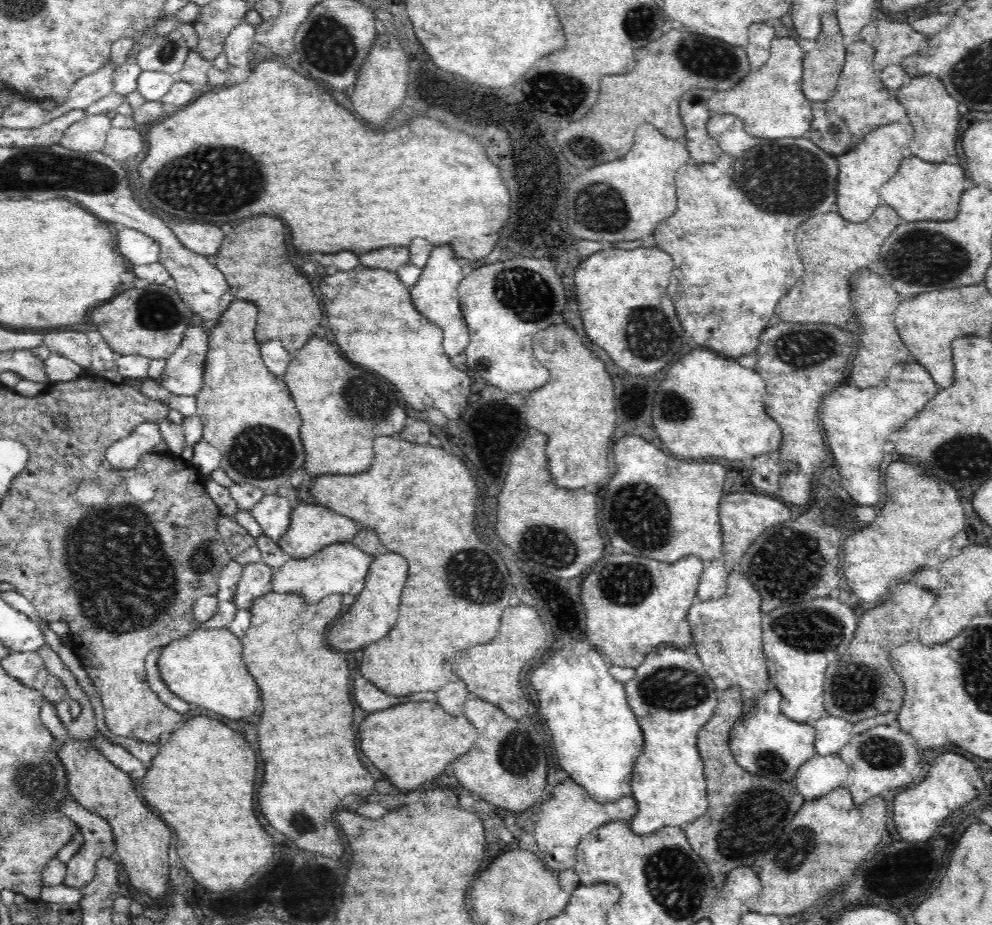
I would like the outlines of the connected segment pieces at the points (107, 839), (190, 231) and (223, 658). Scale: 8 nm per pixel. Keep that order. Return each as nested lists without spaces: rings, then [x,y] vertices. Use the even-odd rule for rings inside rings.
[[[73,798],[57,800],[57,803],[58,806],[54,806],[51,812],[72,819],[83,836],[82,846],[76,856],[66,864],[63,885],[82,889],[93,880],[96,863],[103,858],[106,848],[114,843],[114,835],[106,820],[86,811]]]
[[[170,224],[184,248],[200,256],[215,257],[222,246],[225,235],[214,224]]]
[[[227,627],[194,629],[186,636],[161,649],[157,661],[159,674],[170,692],[185,702],[206,708],[230,720],[250,716],[258,706],[258,688],[243,661],[243,646],[239,637]]]

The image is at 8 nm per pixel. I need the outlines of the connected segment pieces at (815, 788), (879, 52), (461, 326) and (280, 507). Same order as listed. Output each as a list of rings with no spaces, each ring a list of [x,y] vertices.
[[[837,755],[815,756],[800,767],[792,783],[806,800],[820,798],[834,788],[844,786],[850,772]]]
[[[876,20],[859,33],[864,42],[874,47],[873,67],[878,71],[888,65],[901,65],[901,60],[922,50],[928,36],[916,32],[904,22]]]
[[[434,246],[426,266],[422,269],[416,283],[410,287],[410,303],[424,318],[440,326],[444,332],[444,352],[450,356],[450,365],[457,367],[467,363],[468,326],[460,310],[459,287],[464,279],[462,266],[456,261],[457,256],[449,246]]]
[[[285,492],[273,495],[264,495],[251,510],[251,515],[260,525],[263,535],[274,542],[288,532],[294,508],[285,497]]]

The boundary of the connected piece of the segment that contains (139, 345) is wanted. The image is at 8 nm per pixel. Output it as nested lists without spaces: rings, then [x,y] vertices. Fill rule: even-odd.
[[[171,283],[148,284],[144,289],[123,291],[120,296],[110,299],[110,302],[94,308],[90,318],[106,344],[121,356],[138,354],[150,359],[167,359],[182,342],[191,312],[192,309]]]

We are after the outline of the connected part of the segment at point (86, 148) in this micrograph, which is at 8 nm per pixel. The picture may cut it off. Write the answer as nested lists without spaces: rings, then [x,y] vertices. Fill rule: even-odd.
[[[87,114],[80,122],[72,124],[58,143],[72,152],[103,152],[106,133],[112,127],[111,120],[106,114]]]

